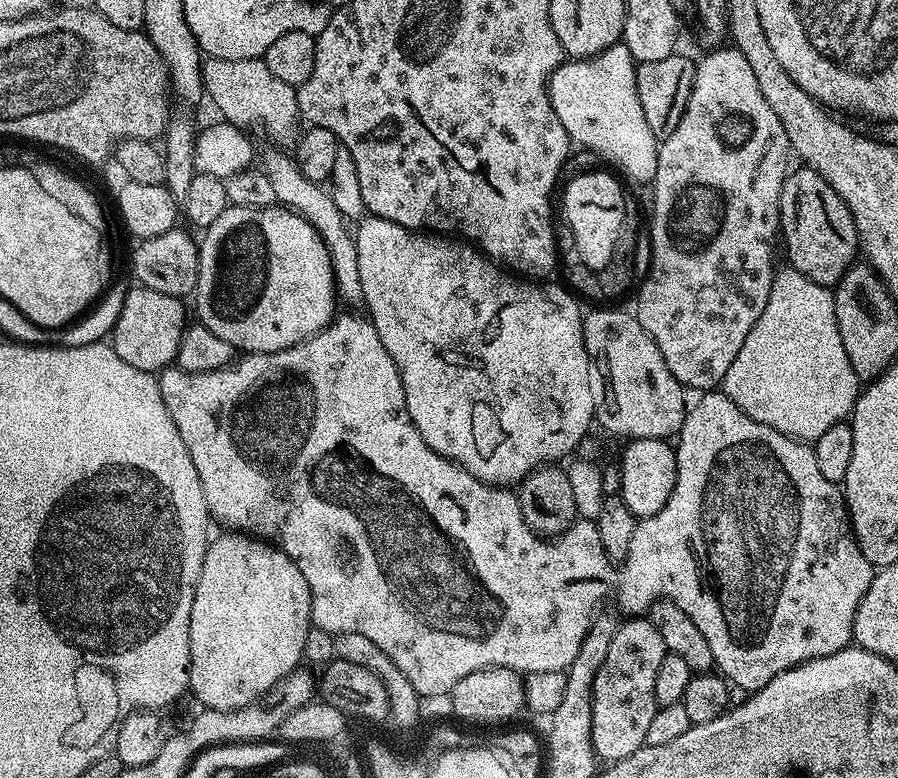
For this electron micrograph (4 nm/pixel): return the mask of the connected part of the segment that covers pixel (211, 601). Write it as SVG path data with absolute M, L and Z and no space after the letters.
M228 530L225 533L225 536L220 536L217 540L215 537L209 543L202 562L194 602L190 610L190 662L192 664L188 667L188 688L190 692L196 695L196 700L200 703L198 705L205 709L238 711L238 709L246 707L248 704L257 703L261 698L268 696L284 677L291 675L292 672L301 667L302 661L305 659L304 647L306 646L308 629L313 627L312 591L306 582L306 578L302 578L302 570L298 570L298 566L294 561L279 548L265 542L263 539L253 538L251 535L241 534L236 530Z

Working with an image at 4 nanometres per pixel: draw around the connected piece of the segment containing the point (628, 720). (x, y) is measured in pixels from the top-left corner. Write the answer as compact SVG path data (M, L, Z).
M628 618L619 625L610 642L610 654L602 662L602 670L592 680L592 727L590 747L604 762L630 758L634 750L644 747L646 729L654 719L657 702L654 698L654 682L658 678L658 666L669 652L662 642L662 634L654 630L647 618Z

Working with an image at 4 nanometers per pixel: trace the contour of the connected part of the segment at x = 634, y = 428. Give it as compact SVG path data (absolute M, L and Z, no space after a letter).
M600 308L597 312L587 313L584 316L584 345L594 361L599 379L600 376L604 379L605 392L599 393L594 413L598 424L616 436L624 435L624 438L634 440L663 440L679 433L686 411L685 389L676 381L674 374L670 374L670 366L666 366L658 346L631 311L615 312L612 308Z

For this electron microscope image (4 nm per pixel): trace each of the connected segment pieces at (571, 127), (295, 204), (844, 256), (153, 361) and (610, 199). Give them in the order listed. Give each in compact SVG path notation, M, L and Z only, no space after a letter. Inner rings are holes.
M623 42L611 44L596 56L572 58L555 68L548 81L548 97L554 106L554 114L568 131L569 141L581 144L600 156L605 156L612 164L617 164L626 175L638 183L655 181L658 170L658 137L650 130L646 122L646 114L642 114L642 102L638 102L638 86L636 85L636 61Z
M304 176L300 180L300 184L294 184L294 198L282 198L279 203L295 212L301 220L305 220L320 235L320 240L324 243L324 249L328 251L328 257L332 263L332 277L336 279L336 291L339 299L341 301L349 300L350 303L359 305L363 301L364 295L362 294L362 278L358 278L358 250L356 249L353 233L350 228L344 225L346 217L344 213L338 210L338 206L334 206L332 197L321 185L315 184L315 182L306 179Z
M807 166L785 175L780 191L780 232L788 251L787 263L825 286L835 286L858 256L856 227L846 202L822 174Z
M143 286L128 288L124 293L118 322L110 333L110 346L122 358L143 372L153 374L169 367L175 361L180 339L186 327L184 320L185 301L179 296L162 294Z
M584 172L569 182L564 192L564 220L572 231L570 240L577 248L578 257L589 268L599 270L610 261L625 209L624 192L608 172Z

